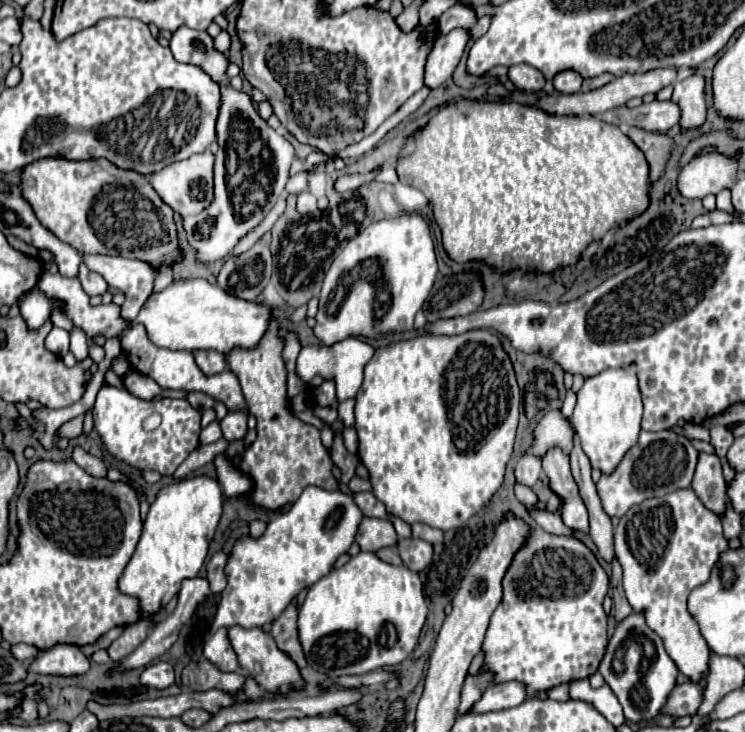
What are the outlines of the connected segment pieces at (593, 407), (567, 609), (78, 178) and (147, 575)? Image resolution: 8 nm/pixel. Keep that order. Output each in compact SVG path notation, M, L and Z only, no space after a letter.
M612 368L604 370L604 374L598 374L594 378L588 378L578 392L578 404L572 414L572 426L580 438L582 450L590 460L592 468L598 468L602 474L612 474L624 454L636 444L636 438L640 434L640 420L642 420L642 398L636 382L636 370L634 368Z
M542 528L528 530L524 544L514 554L502 578L502 592L502 602L494 610L482 642L484 664L480 666L480 674L490 672L492 684L516 680L526 686L526 696L534 698L538 692L548 692L558 684L588 678L598 670L608 644L606 614L602 608L602 600L608 592L608 576L596 556L580 540L554 536Z
M42 158L24 168L20 186L38 220L82 254L136 258L148 262L156 272L162 266L172 268L182 256L172 208L138 172L122 170L104 158L86 162Z
M208 476L178 480L160 490L150 504L140 542L118 580L120 592L138 600L140 618L152 618L178 594L182 580L198 576L220 514L222 490Z

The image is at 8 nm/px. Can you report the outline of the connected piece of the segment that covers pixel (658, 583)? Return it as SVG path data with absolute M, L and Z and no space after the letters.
M692 488L664 498L648 498L620 518L614 530L614 546L622 566L624 592L634 612L642 614L646 624L662 638L668 656L690 682L704 680L710 672L710 648L696 620L688 614L686 600L696 586L708 580L720 552L728 550L720 516L704 508Z

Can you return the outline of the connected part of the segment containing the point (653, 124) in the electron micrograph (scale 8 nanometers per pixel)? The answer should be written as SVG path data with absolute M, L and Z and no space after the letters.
M650 102L638 108L618 108L618 120L650 132L668 132L680 120L680 108L674 102Z

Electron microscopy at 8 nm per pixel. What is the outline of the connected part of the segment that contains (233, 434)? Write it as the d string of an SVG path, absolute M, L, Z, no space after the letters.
M230 412L222 422L220 422L220 428L224 432L224 438L228 442L236 442L236 440L242 440L248 432L248 426L246 426L246 414L244 412Z

